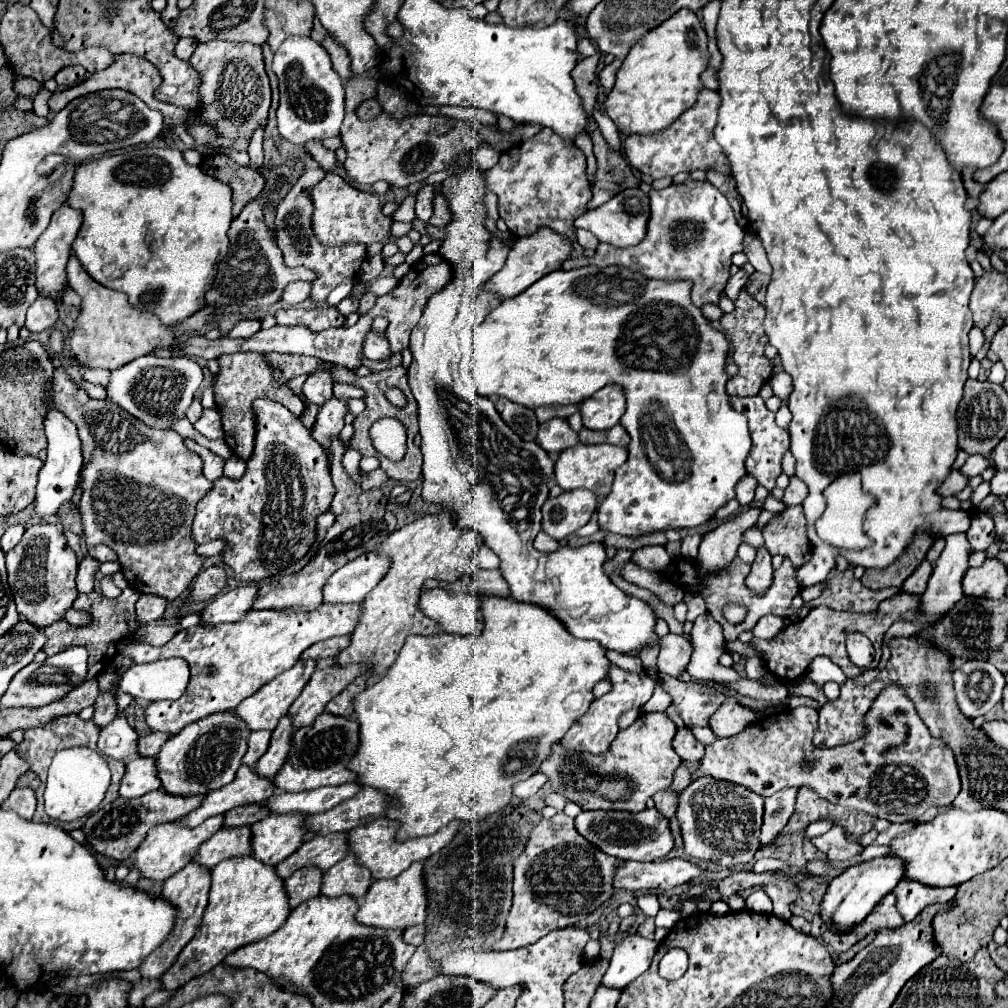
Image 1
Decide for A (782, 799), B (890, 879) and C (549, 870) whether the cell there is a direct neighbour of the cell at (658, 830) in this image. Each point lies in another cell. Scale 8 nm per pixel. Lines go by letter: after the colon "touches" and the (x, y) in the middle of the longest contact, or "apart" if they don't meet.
A: apart
B: apart
C: touches (593, 844)

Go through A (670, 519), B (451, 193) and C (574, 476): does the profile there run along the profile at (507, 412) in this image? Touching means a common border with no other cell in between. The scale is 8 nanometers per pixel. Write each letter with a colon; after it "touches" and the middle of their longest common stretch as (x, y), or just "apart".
A: touches (512, 401)
B: touches (506, 423)
C: apart

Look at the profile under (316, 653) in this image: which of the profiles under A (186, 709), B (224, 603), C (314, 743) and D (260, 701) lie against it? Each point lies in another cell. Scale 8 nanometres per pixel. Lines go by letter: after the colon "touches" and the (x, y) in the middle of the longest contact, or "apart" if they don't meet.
A: touches (321, 640)
B: apart
C: apart
D: touches (307, 659)

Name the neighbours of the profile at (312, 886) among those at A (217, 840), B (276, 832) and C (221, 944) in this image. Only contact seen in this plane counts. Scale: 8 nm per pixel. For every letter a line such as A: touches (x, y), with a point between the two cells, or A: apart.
A: apart
B: apart
C: touches (285, 896)

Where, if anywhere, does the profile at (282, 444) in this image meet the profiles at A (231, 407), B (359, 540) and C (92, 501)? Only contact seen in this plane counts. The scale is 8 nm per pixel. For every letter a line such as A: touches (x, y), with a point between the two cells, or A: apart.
A: touches (255, 418)
B: touches (331, 479)
C: touches (195, 513)

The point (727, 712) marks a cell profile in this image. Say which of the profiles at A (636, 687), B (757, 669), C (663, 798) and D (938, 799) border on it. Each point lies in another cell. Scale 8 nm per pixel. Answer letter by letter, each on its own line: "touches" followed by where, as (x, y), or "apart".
A: apart
B: apart
C: apart
D: touches (742, 729)

